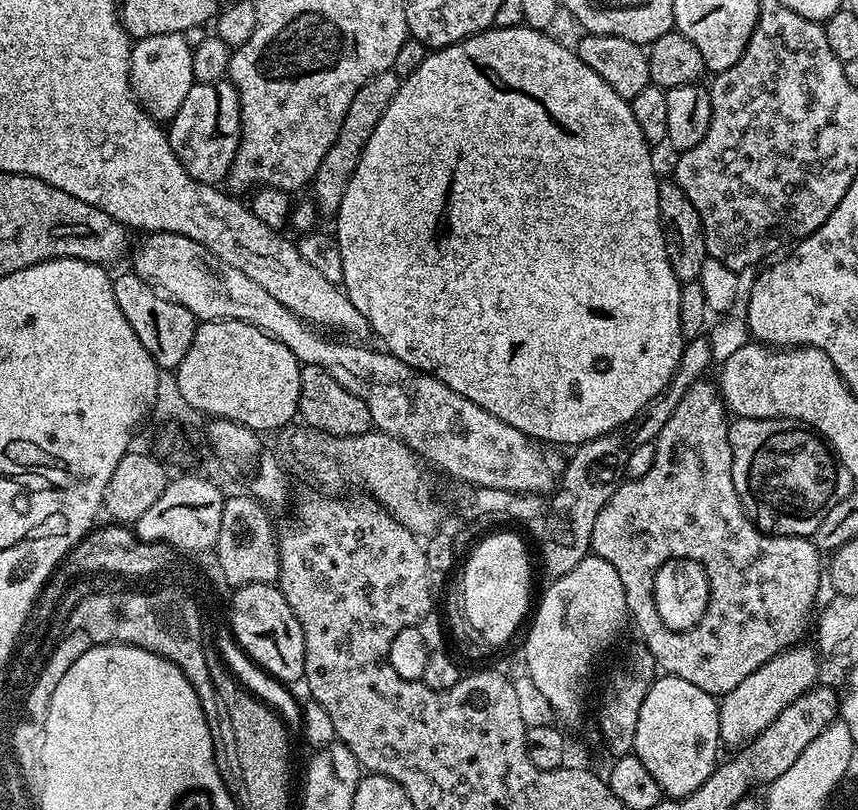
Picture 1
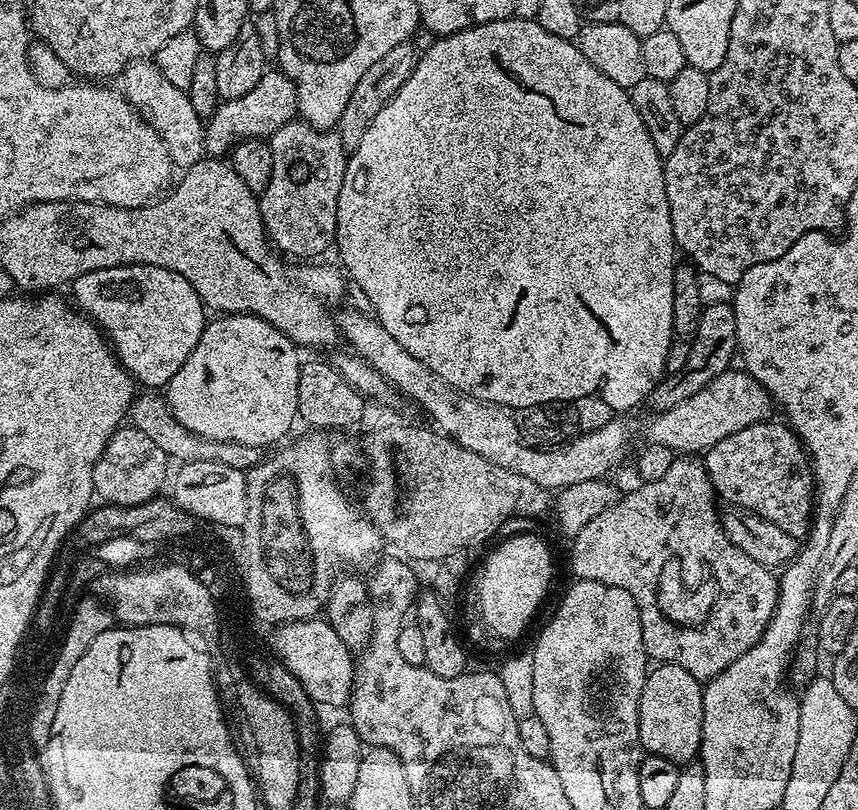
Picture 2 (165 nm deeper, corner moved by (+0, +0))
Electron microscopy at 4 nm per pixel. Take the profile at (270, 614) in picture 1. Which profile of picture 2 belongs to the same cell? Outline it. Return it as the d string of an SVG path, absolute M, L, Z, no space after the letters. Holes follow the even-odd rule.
M324 618L295 620L279 624L271 629L272 648L275 659L302 682L302 690L317 705L333 704L343 709L352 698L352 670L354 656L342 639Z

